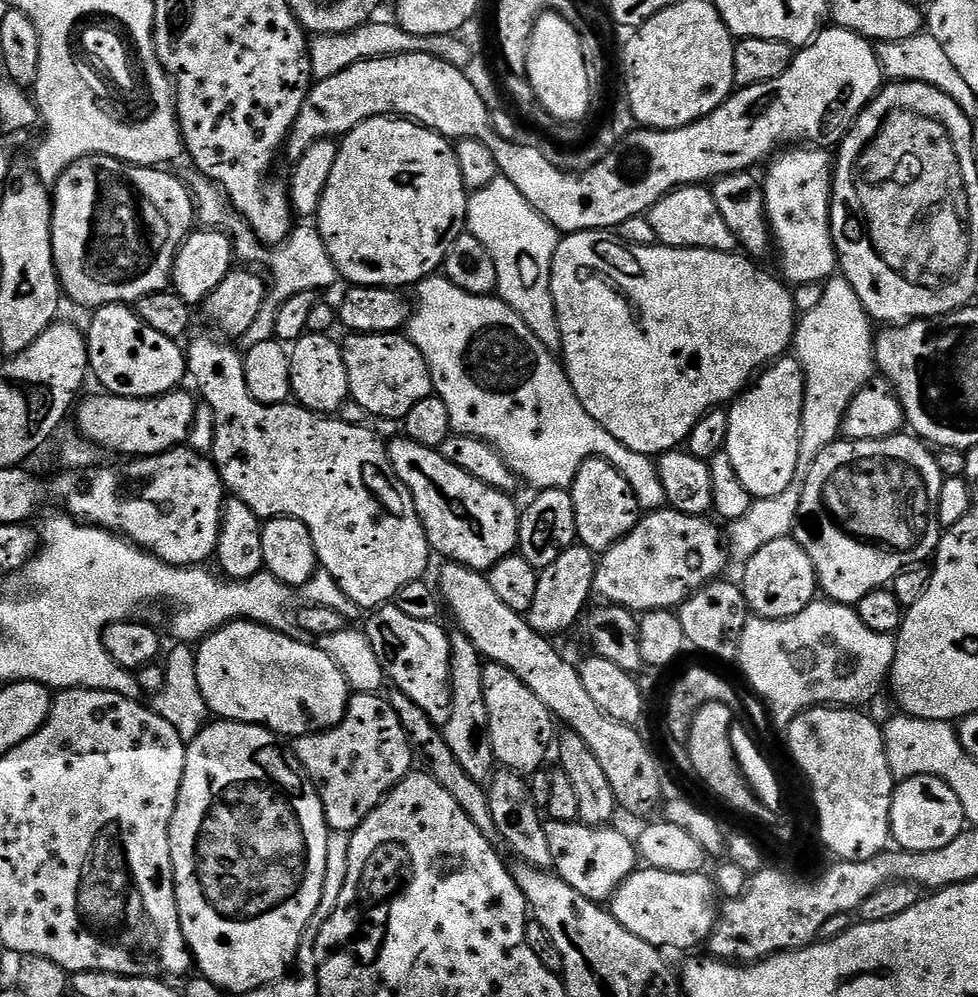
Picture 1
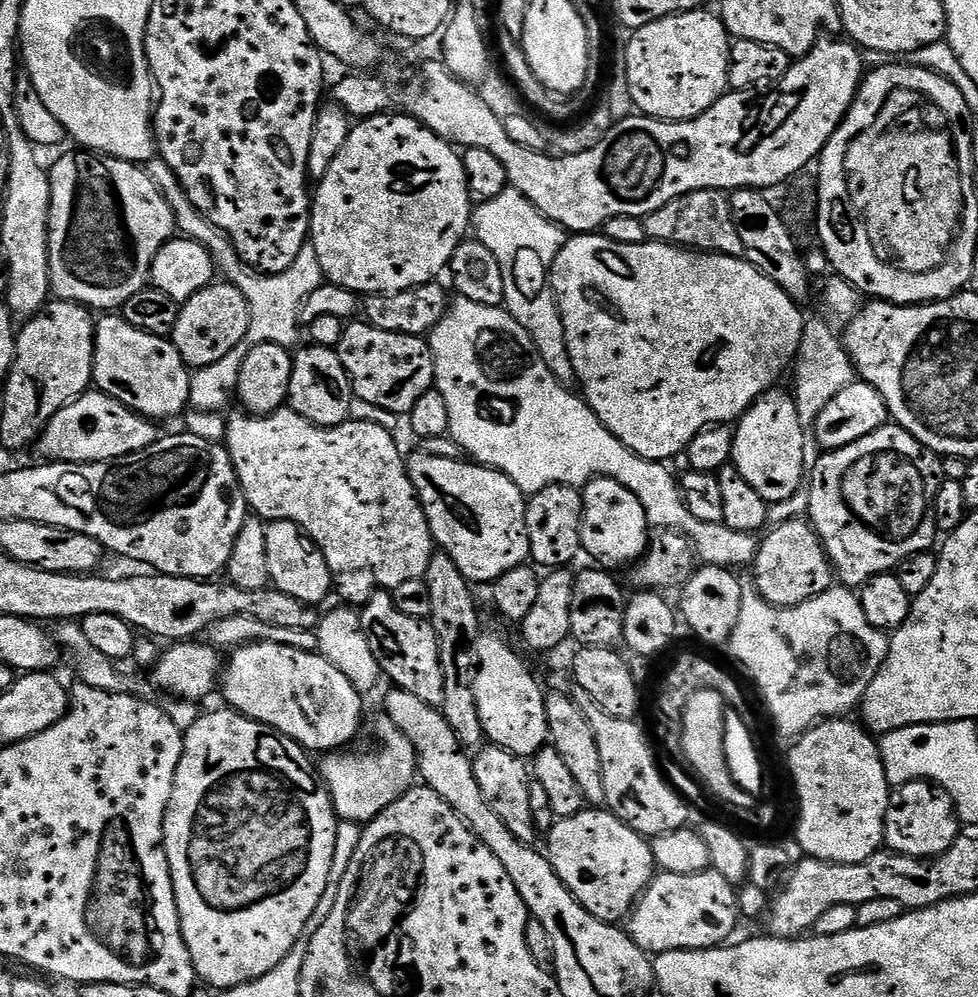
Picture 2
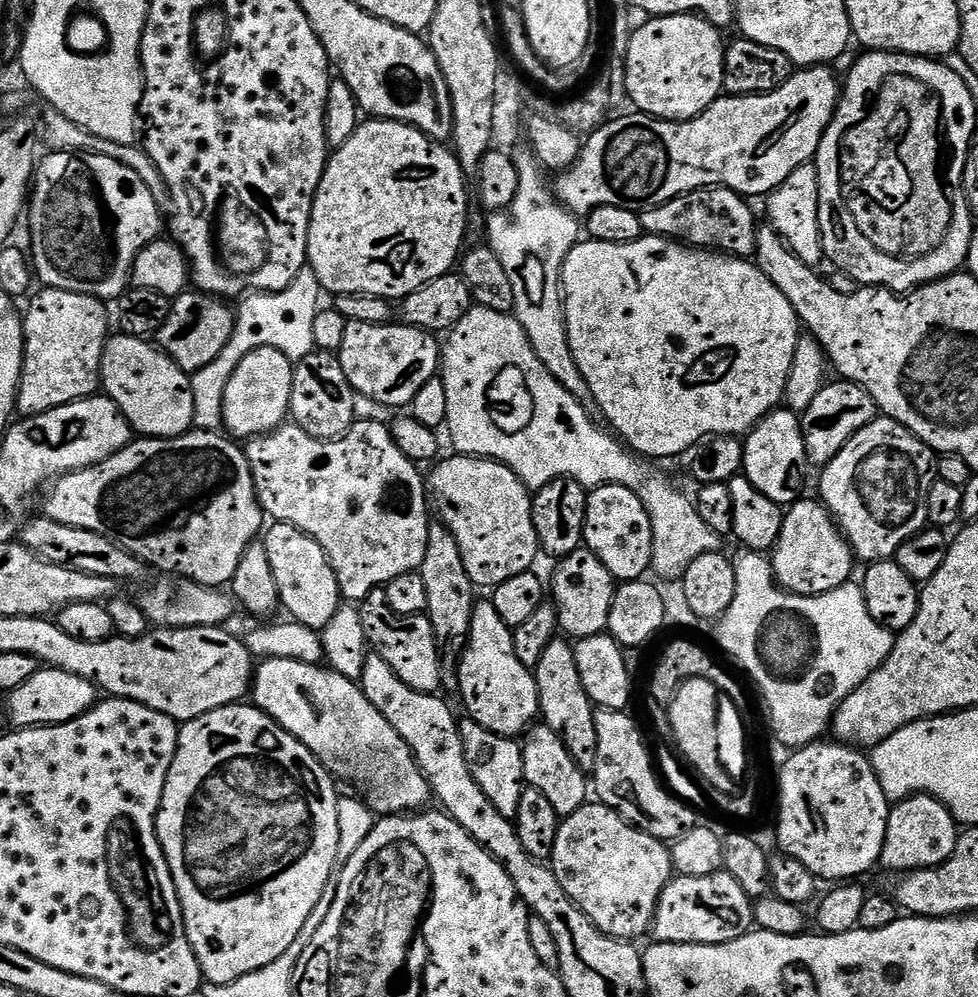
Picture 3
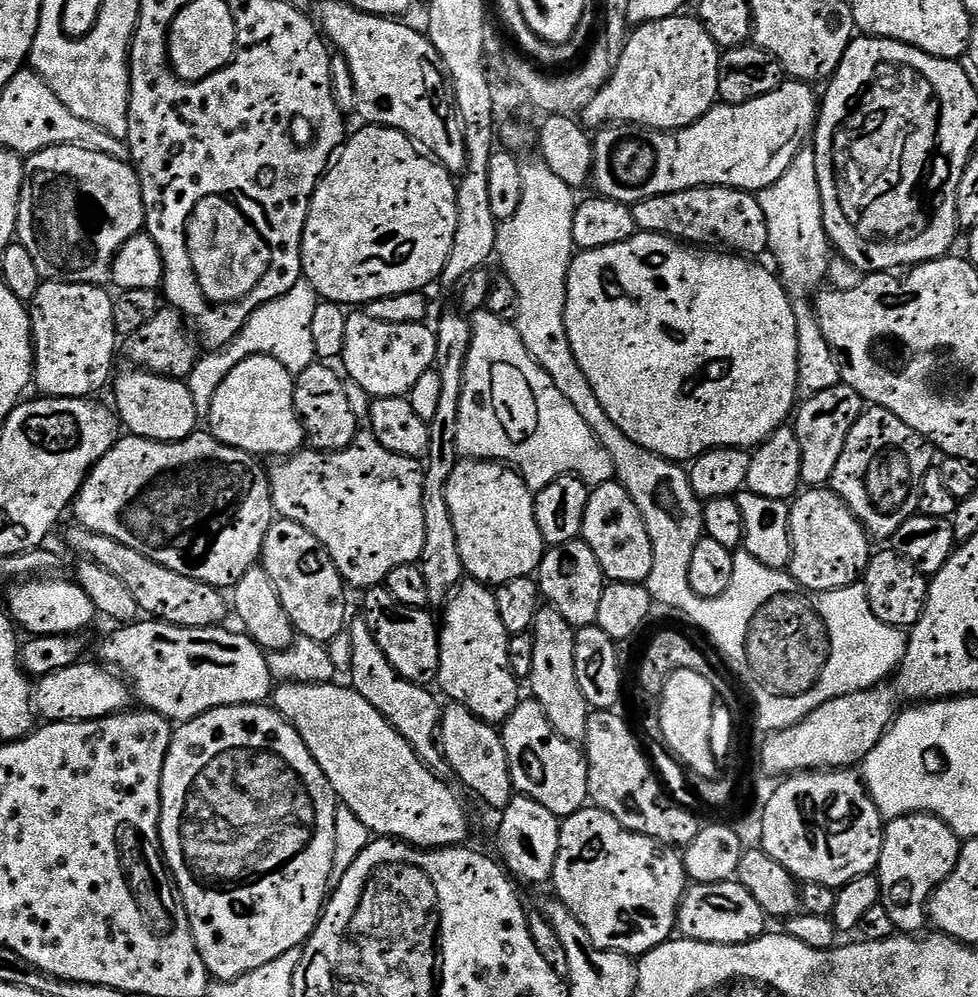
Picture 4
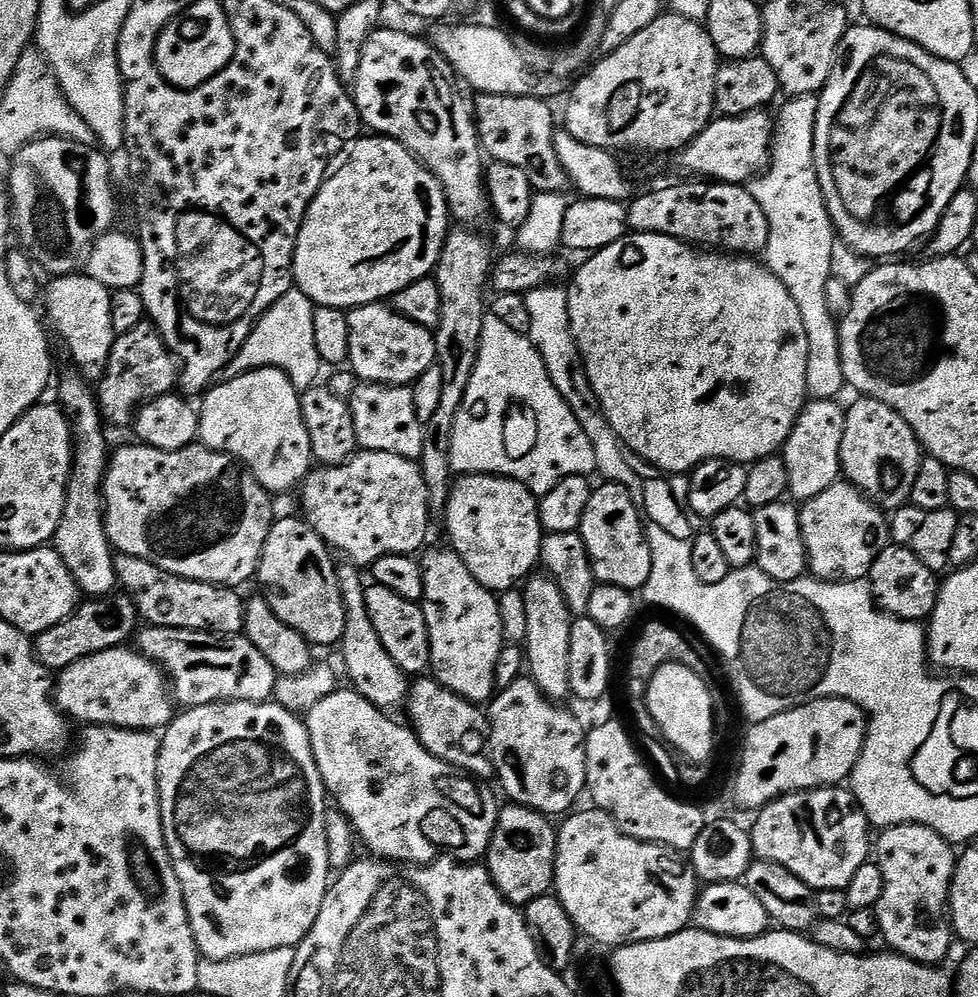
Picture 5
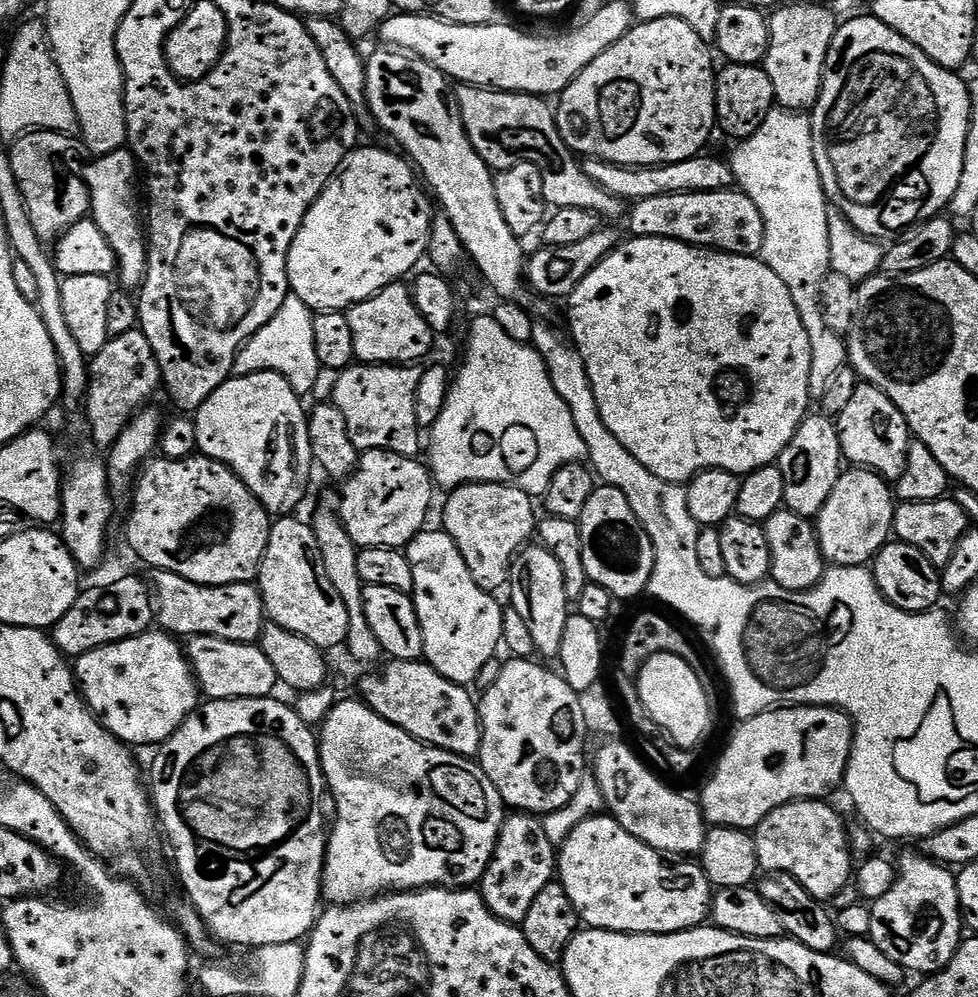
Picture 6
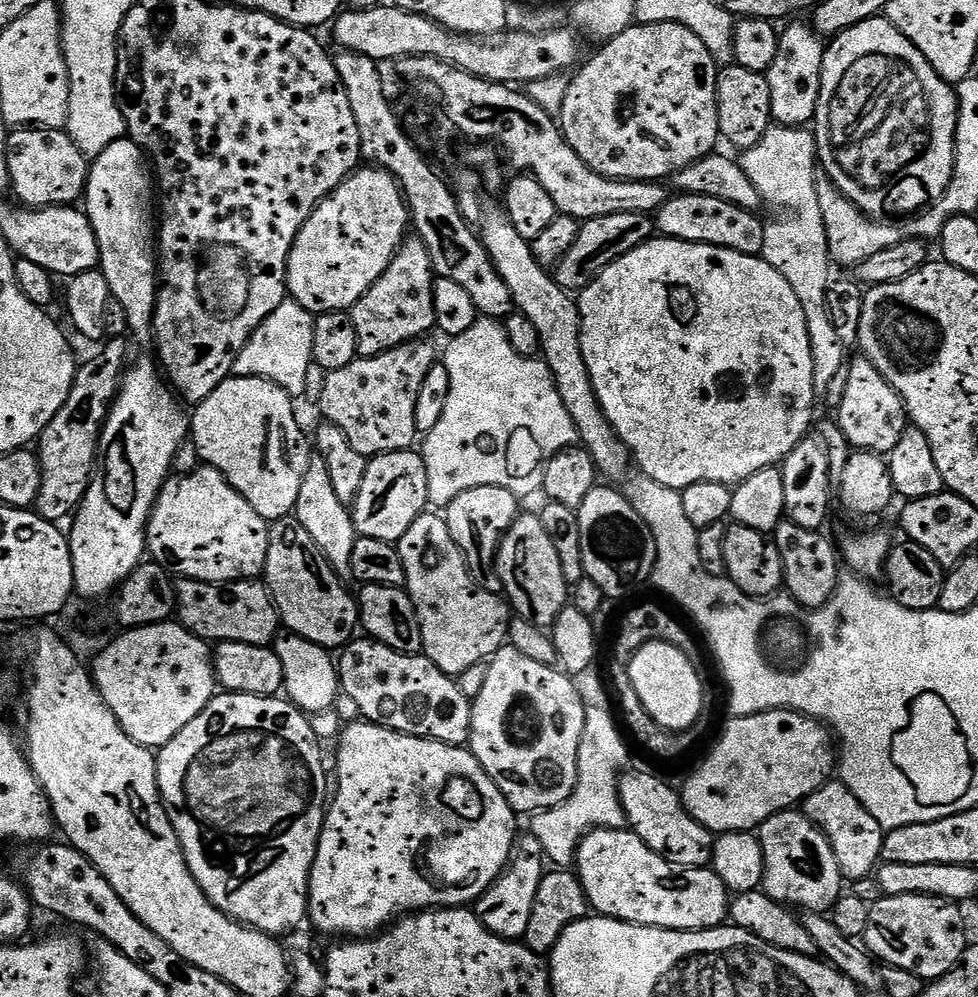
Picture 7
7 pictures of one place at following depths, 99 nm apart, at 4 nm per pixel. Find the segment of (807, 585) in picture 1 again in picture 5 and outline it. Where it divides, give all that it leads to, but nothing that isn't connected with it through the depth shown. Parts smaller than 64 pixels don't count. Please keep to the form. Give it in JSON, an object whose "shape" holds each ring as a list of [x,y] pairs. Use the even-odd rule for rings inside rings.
{"shape":[[[843,478],[832,484],[830,490],[822,490],[818,498],[803,501],[800,508],[800,525],[808,551],[808,572],[817,580],[865,579],[870,574],[878,554],[890,543],[890,520],[885,509]]]}

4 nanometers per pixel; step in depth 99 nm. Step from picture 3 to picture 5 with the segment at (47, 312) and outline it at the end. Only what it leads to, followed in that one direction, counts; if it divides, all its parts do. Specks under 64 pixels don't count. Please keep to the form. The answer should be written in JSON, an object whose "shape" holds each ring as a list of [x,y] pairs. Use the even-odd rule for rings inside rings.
{"shape":[[[73,274],[70,276],[57,276],[47,281],[46,287],[42,292],[42,305],[48,311],[47,323],[52,323],[51,331],[60,335],[62,343],[68,347],[68,352],[72,355],[71,363],[79,371],[88,377],[89,381],[99,381],[104,375],[104,367],[108,365],[110,350],[116,341],[116,331],[114,326],[110,326],[110,298],[112,292],[102,282],[98,282],[90,274]]]}

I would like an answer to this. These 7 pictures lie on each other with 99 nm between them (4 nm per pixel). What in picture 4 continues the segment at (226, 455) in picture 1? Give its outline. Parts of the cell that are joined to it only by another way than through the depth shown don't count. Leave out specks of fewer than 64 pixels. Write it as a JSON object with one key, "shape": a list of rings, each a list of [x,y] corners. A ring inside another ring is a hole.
{"shape":[[[360,434],[354,443],[337,452],[301,450],[273,464],[267,473],[275,515],[310,530],[330,554],[349,589],[383,585],[390,570],[419,561],[422,542],[426,542],[426,522],[422,518],[424,477],[413,461],[386,450],[371,434]]]}

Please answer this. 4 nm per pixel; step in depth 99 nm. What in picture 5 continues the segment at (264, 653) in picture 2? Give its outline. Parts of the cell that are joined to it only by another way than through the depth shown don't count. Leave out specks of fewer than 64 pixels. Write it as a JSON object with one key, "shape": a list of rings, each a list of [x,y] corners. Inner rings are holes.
{"shape":[[[338,690],[330,694],[330,698],[322,698],[306,714],[306,723],[310,742],[312,743],[312,753],[316,759],[318,770],[324,779],[325,789],[334,801],[335,807],[343,812],[348,820],[352,823],[353,829],[358,837],[359,843],[369,848],[371,855],[376,858],[383,858],[393,862],[403,862],[406,864],[430,864],[441,854],[458,854],[459,859],[464,862],[476,862],[481,859],[488,851],[488,843],[494,834],[496,817],[498,815],[498,803],[496,796],[488,788],[479,788],[477,781],[471,775],[465,774],[460,769],[448,764],[442,758],[430,754],[420,743],[420,737],[416,735],[411,727],[399,724],[396,720],[391,720],[389,713],[382,708],[376,708],[364,696],[359,696],[354,690]]]}

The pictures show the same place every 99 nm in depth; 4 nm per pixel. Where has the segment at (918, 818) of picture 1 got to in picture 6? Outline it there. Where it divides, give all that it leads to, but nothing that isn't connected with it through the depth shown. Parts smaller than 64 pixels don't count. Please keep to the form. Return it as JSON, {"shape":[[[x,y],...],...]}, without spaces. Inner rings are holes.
{"shape":[[[908,852],[898,860],[894,886],[890,886],[882,898],[871,901],[870,938],[886,958],[898,962],[898,966],[909,973],[935,974],[948,967],[962,943],[957,873],[916,852]]]}

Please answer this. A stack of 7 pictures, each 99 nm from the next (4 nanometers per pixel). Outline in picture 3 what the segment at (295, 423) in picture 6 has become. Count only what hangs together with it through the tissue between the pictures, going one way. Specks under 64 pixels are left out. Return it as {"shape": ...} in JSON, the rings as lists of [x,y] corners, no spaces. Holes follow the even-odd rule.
{"shape":[[[259,348],[246,354],[246,358],[242,358],[242,362],[238,362],[234,374],[230,374],[230,382],[226,382],[226,390],[222,398],[223,427],[229,428],[227,431],[236,438],[241,438],[240,436],[244,436],[243,438],[264,436],[275,428],[281,427],[290,416],[288,407],[290,406],[293,367],[293,361],[288,360],[286,354],[273,348]]]}

